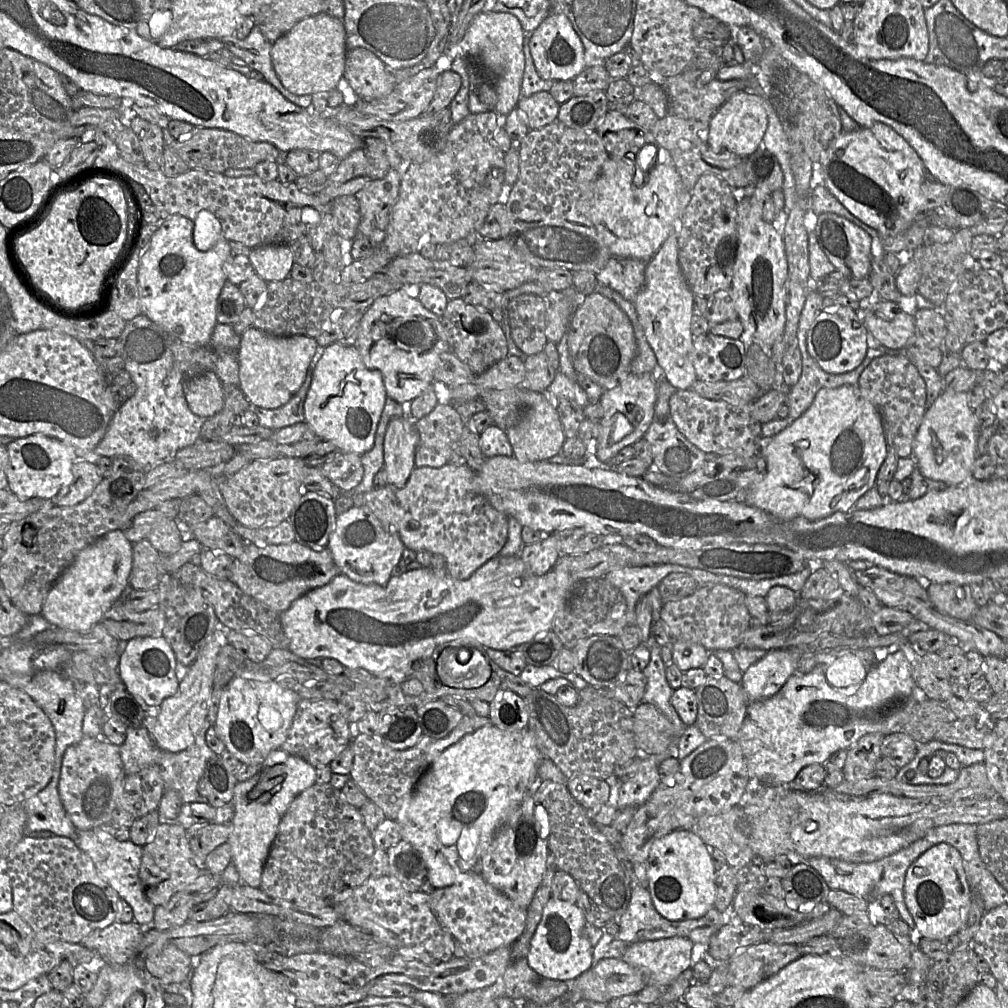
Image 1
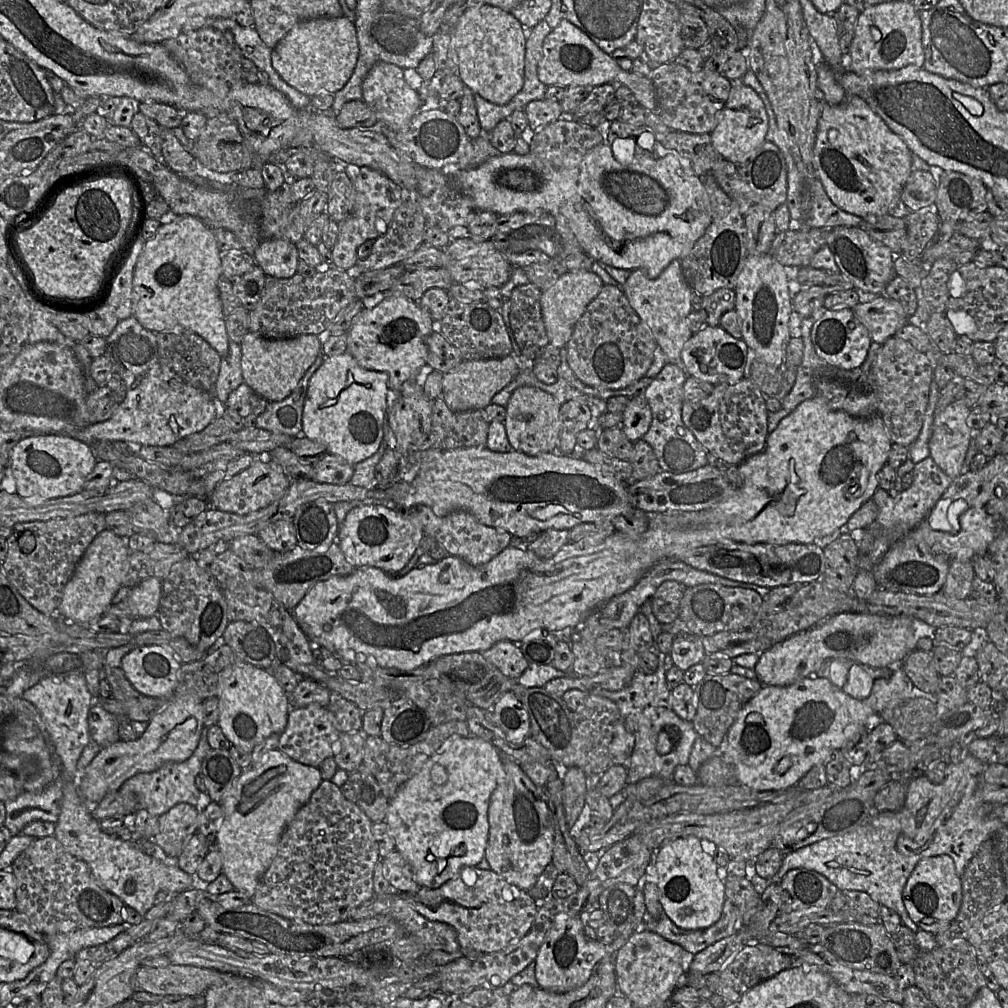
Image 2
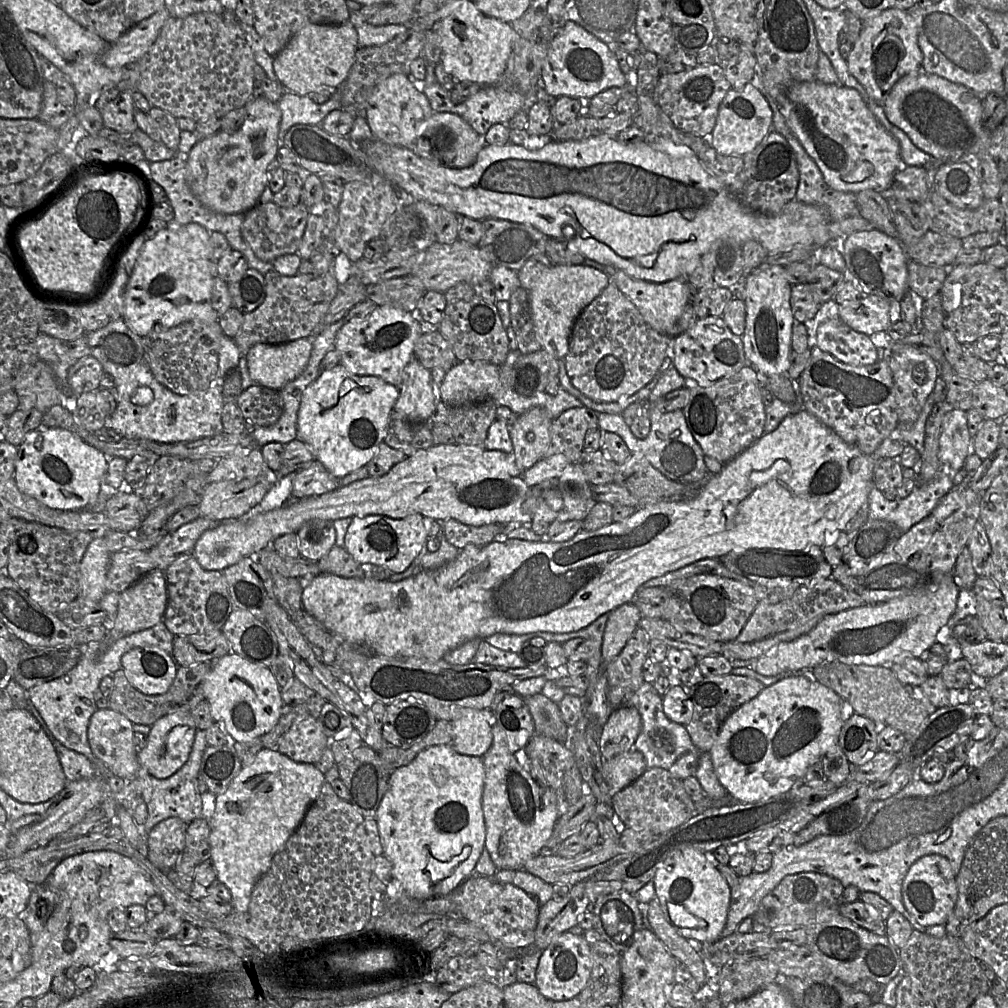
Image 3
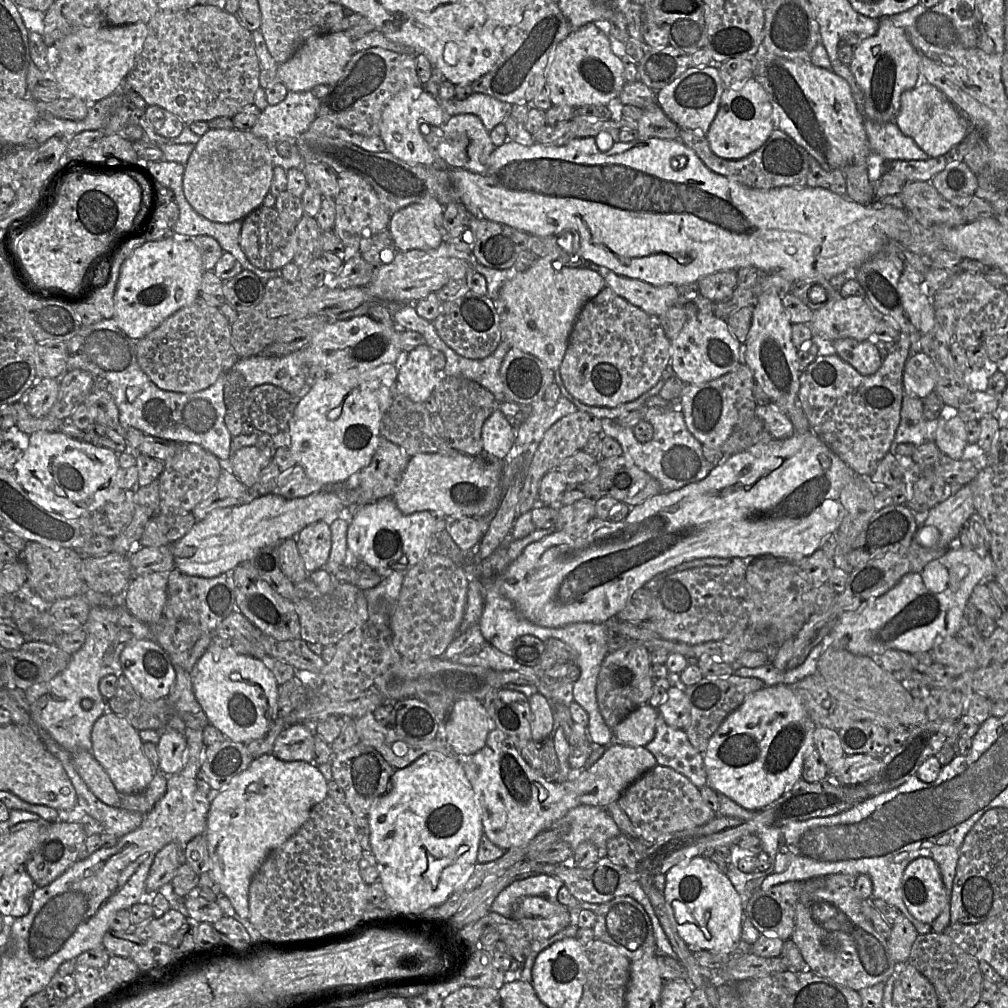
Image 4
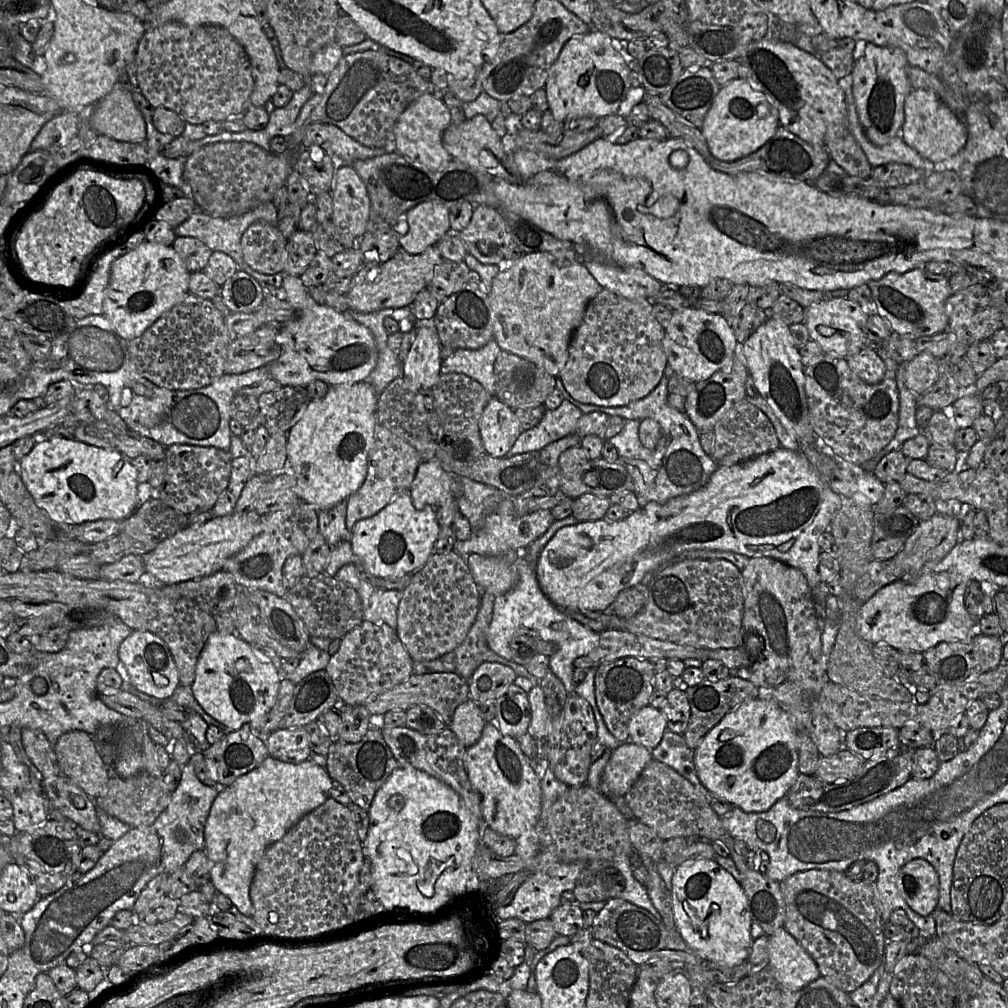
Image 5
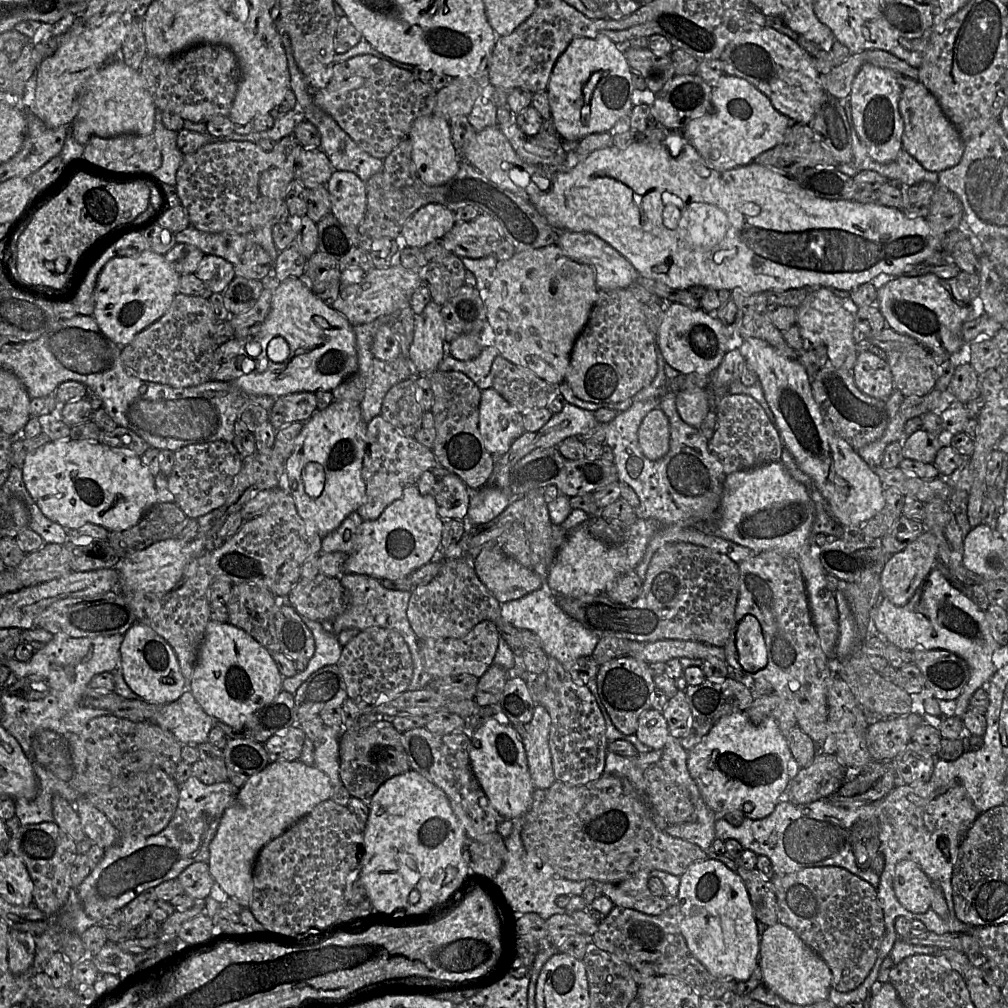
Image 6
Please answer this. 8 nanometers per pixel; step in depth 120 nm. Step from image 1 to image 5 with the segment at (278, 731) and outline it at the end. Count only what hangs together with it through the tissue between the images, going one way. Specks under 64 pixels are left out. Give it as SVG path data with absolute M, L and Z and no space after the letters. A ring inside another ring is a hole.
M212 633L204 646L195 671L195 679L191 685L193 695L201 707L213 718L231 729L250 729L257 736L262 736L265 742L267 735L260 735L260 730L266 722L268 712L273 707L280 688L281 680L285 678L282 670L277 671L271 660L262 652L253 648L236 633Z

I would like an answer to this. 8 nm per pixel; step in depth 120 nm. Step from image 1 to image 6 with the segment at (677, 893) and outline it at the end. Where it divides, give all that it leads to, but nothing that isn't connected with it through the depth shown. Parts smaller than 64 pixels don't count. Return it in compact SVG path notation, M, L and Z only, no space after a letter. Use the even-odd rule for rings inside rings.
M718 860L695 862L680 877L677 900L681 911L679 928L691 955L717 977L747 981L759 965L760 937L750 897L739 874Z

